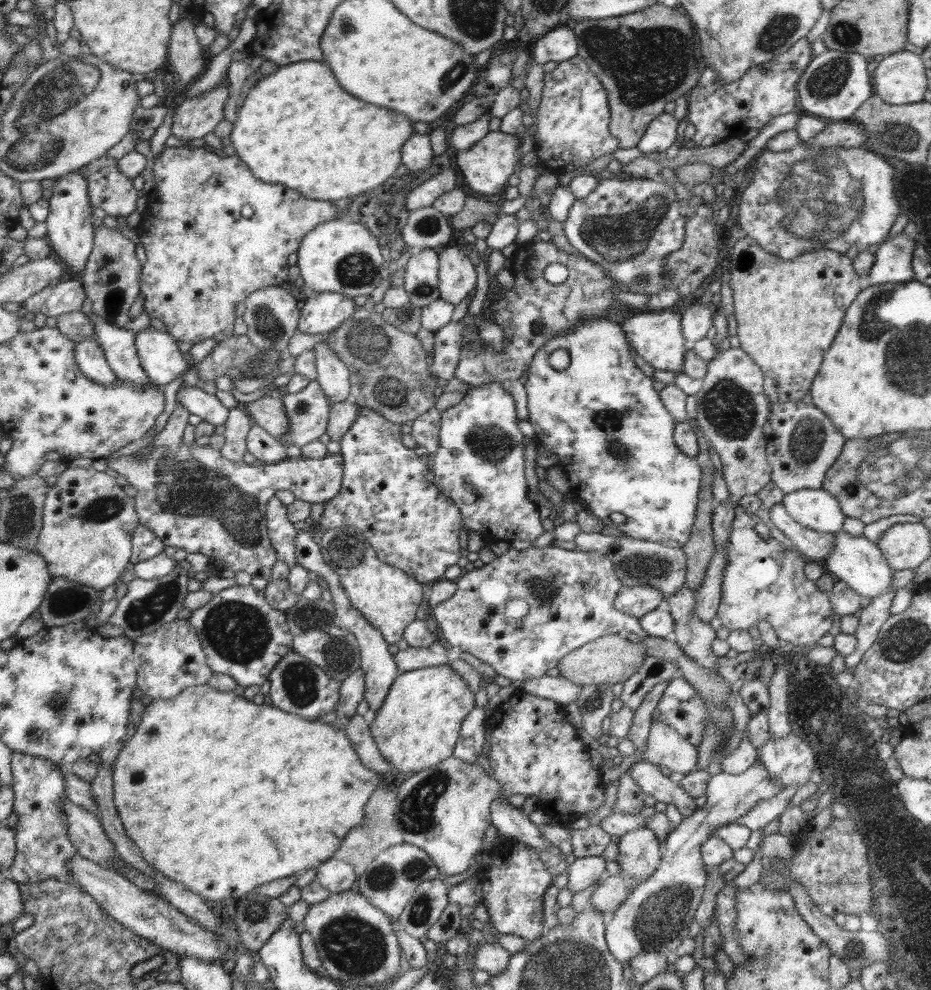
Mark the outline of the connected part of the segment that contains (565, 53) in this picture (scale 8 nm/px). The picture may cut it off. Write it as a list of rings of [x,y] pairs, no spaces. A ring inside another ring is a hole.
[[[558,26],[548,34],[538,38],[533,48],[536,64],[546,64],[550,60],[562,62],[578,54],[576,35],[571,26]]]

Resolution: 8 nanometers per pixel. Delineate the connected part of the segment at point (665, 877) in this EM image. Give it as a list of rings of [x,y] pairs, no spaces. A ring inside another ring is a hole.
[[[760,760],[756,762],[741,774],[719,773],[712,776],[707,784],[706,804],[702,808],[696,808],[694,814],[683,817],[682,822],[673,830],[669,831],[666,845],[662,846],[662,858],[658,867],[649,876],[642,881],[632,893],[626,897],[622,905],[607,919],[605,928],[605,939],[607,947],[618,962],[630,962],[639,953],[667,953],[676,952],[676,948],[684,938],[688,937],[688,927],[695,921],[694,914],[700,905],[702,894],[704,894],[704,884],[706,884],[707,869],[701,857],[702,843],[712,836],[714,830],[732,822],[737,822],[742,818],[760,799],[768,799],[784,788],[769,778],[768,772],[764,769]]]

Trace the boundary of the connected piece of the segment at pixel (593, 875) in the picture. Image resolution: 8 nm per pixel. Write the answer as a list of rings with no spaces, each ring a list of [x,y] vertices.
[[[586,855],[578,857],[566,869],[568,872],[568,883],[572,894],[586,890],[588,886],[598,883],[602,874],[606,872],[606,859],[600,856]]]

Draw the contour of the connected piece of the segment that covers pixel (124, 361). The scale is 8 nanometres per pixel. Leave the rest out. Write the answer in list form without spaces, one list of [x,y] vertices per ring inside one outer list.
[[[92,310],[86,317],[94,323],[95,340],[102,347],[105,359],[117,378],[132,386],[153,384],[140,363],[134,344],[135,334],[126,327],[118,328],[116,324],[108,324]]]

